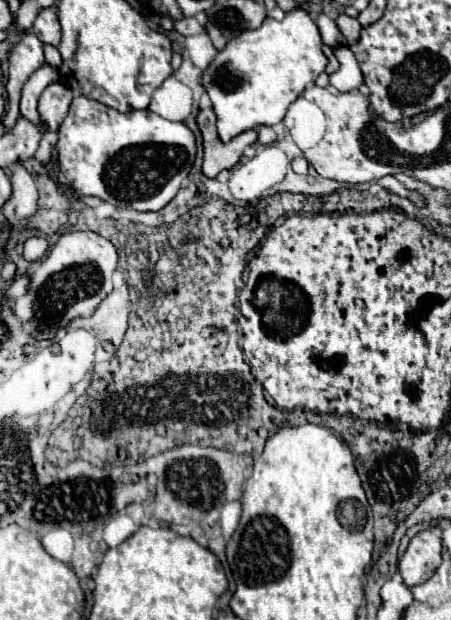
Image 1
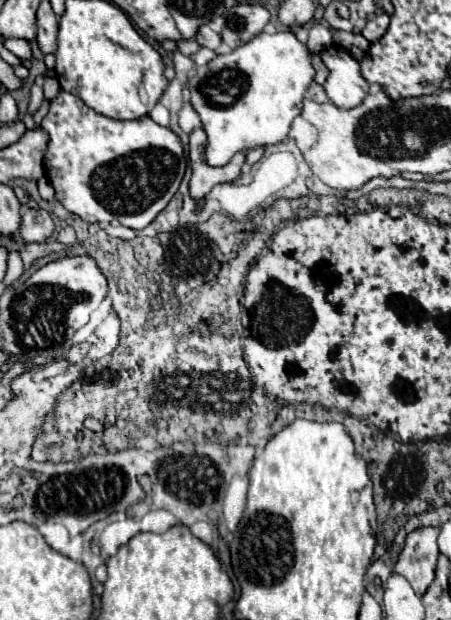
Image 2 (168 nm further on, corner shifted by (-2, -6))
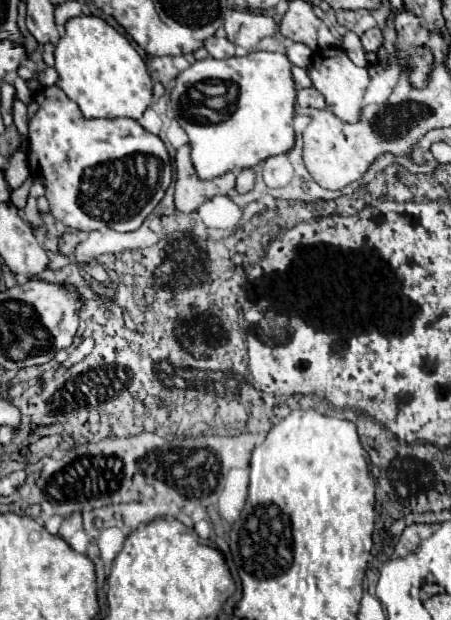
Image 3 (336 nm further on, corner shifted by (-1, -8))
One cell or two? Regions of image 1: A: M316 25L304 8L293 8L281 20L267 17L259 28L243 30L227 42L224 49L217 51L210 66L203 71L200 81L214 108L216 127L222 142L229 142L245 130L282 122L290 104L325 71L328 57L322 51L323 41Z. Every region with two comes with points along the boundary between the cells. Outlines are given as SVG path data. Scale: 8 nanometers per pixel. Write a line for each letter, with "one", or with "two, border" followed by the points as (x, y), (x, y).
A: one

